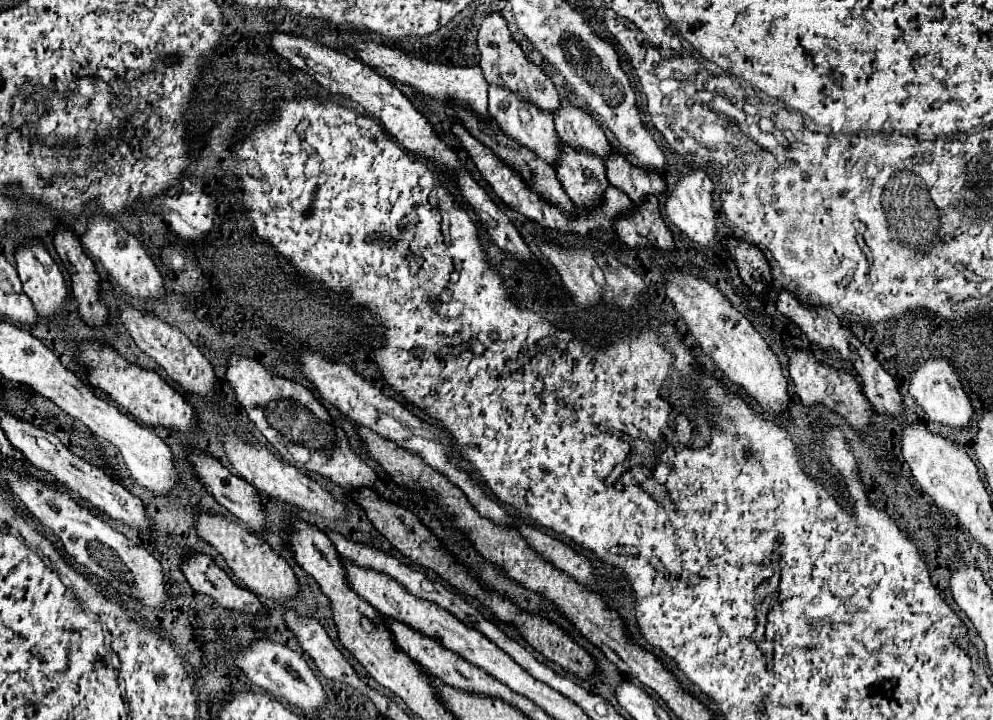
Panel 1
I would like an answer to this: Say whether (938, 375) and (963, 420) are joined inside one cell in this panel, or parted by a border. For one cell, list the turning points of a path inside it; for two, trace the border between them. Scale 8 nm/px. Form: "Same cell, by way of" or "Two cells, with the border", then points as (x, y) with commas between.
Same cell, by way of (928, 381), (935, 401)

